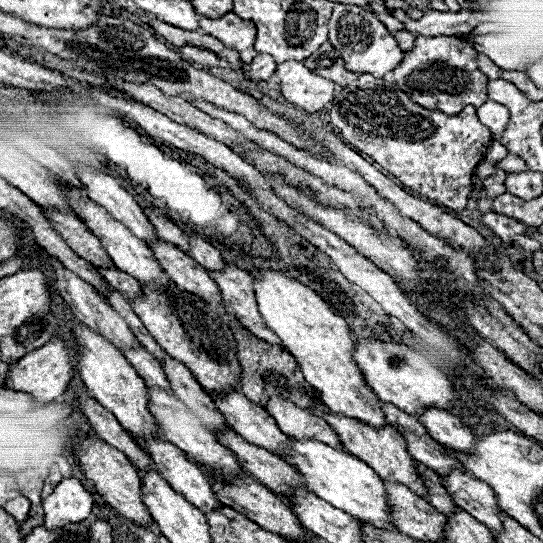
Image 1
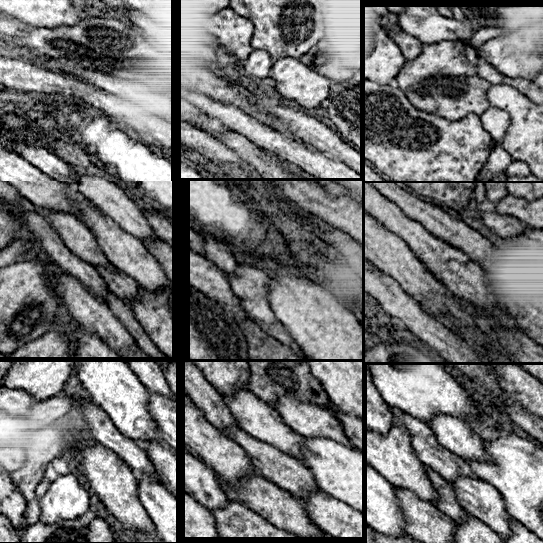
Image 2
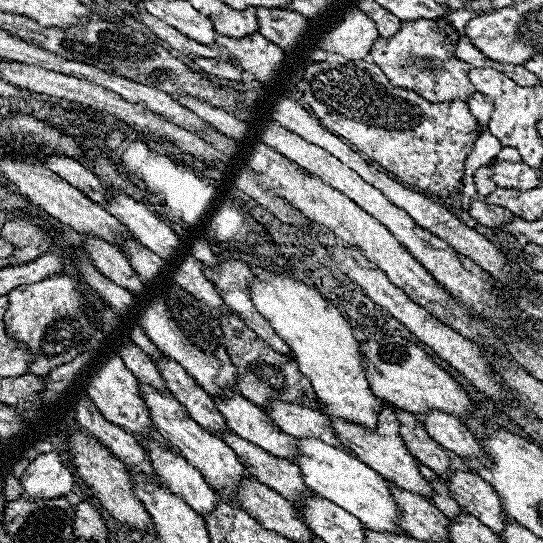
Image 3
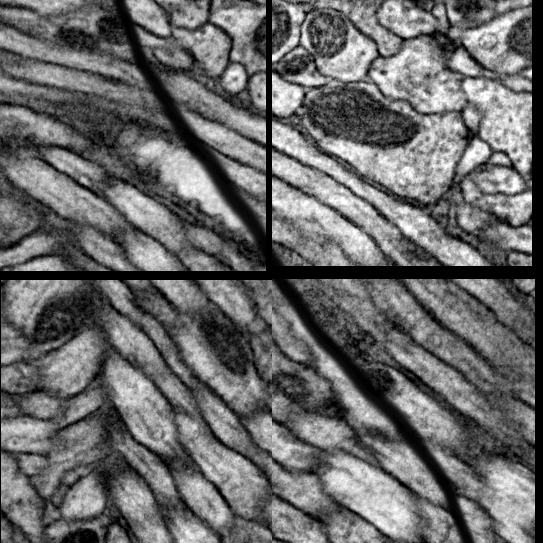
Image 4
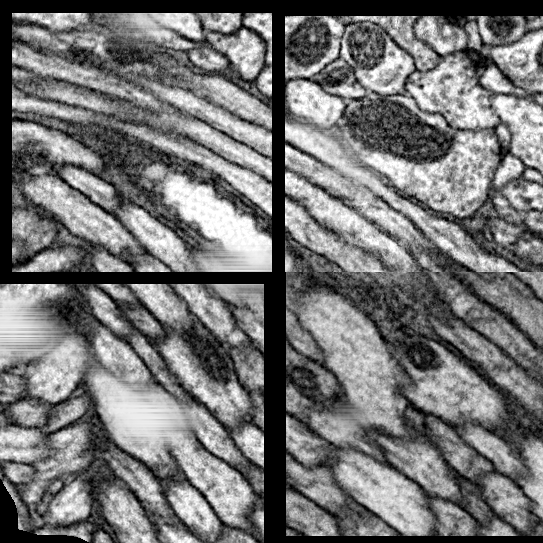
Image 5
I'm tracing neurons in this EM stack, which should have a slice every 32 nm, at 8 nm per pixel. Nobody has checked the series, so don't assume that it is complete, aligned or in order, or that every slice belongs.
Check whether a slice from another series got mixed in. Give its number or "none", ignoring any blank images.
none

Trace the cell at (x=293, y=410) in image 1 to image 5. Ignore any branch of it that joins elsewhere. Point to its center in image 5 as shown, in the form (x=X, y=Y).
(x=343, y=432)

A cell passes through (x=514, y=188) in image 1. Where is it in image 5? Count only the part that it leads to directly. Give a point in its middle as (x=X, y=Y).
(x=523, y=196)

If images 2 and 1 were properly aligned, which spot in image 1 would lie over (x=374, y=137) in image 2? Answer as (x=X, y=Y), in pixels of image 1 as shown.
(x=371, y=131)

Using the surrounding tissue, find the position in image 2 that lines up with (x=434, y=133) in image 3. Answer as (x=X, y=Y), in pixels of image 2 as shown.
(x=450, y=149)

